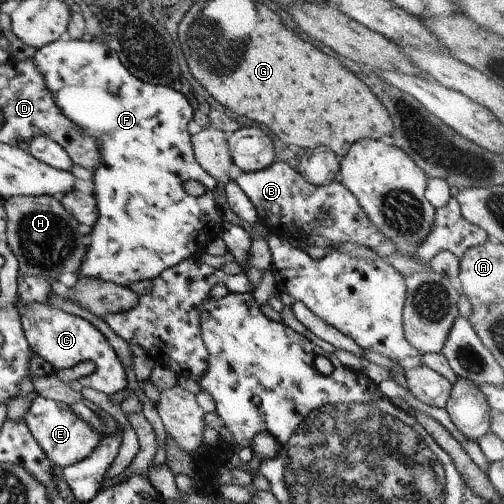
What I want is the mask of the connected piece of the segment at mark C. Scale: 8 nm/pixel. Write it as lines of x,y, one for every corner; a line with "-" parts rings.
16,298
16,309
29,350
49,363
54,372
61,368
71,368
78,362
93,362
94,369
91,374
78,378
82,387
95,389
107,396
124,390
124,368
105,337
94,325
83,318
52,308
47,304
35,303
23,306
18,302
18,298

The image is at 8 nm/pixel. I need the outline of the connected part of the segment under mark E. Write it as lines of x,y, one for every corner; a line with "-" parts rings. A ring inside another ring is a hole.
39,396
32,401
26,413
23,414
23,420
35,442
55,468
62,469
83,460
95,448
100,439
85,421
69,412
65,403

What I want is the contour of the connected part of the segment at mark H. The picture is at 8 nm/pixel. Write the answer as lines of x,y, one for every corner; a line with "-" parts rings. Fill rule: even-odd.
15,195
4,199
6,243
18,262
18,272
46,279
63,274
77,274
88,246
81,243
83,234
76,230
76,220
63,208
59,198
41,195

